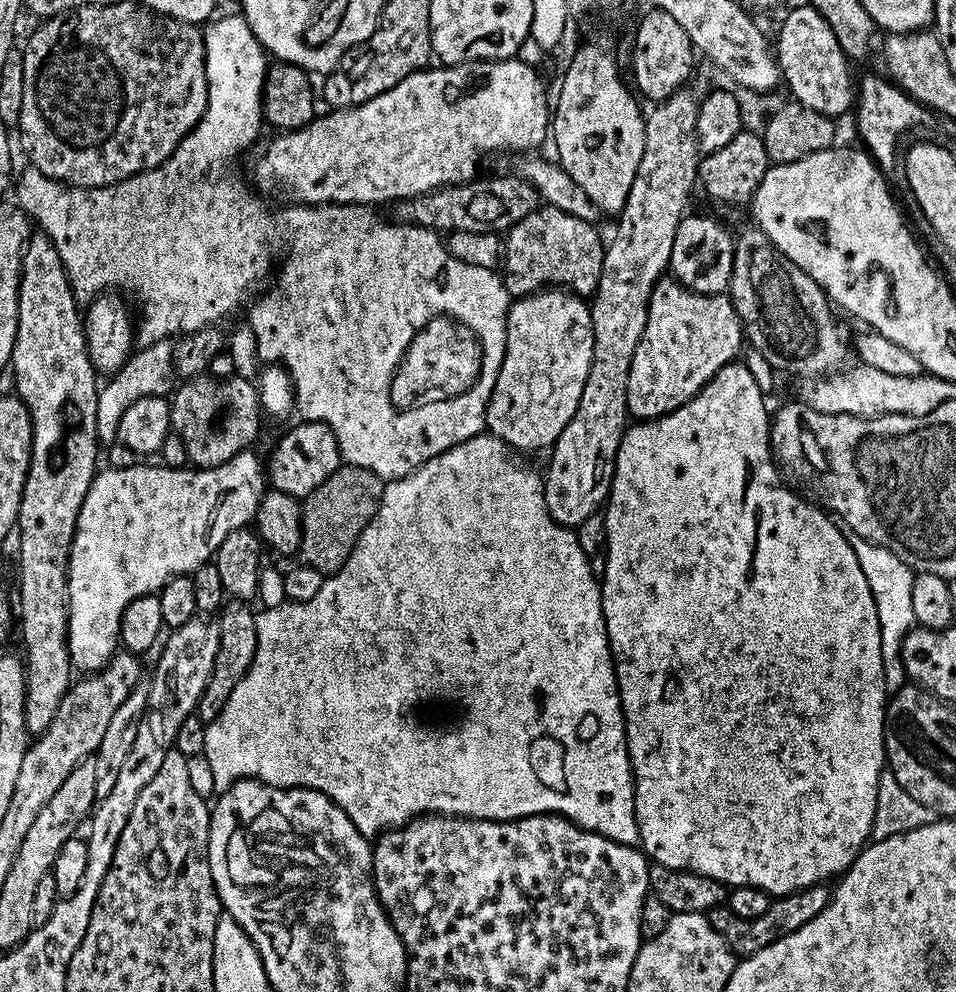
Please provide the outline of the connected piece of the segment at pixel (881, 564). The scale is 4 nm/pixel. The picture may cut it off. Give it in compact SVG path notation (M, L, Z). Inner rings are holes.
M848 532L847 537L854 554L858 554L858 566L862 566L866 582L870 582L870 594L874 594L874 606L878 610L878 626L882 638L882 662L886 666L899 665L904 655L906 634L917 627L912 604L916 572L909 564L903 564L889 548L866 542L866 538L853 532Z

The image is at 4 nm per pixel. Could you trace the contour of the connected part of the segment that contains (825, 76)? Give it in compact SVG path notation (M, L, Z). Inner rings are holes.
M801 6L781 22L776 40L774 36L774 55L780 65L783 83L786 88L788 84L795 103L810 106L810 110L833 118L841 118L853 111L854 80L852 84L852 72L848 69L850 61L842 46L838 46L834 30L826 26L826 18L822 18L816 8Z

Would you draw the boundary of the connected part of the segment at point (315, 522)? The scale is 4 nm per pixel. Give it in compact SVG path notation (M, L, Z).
M344 464L318 490L314 490L302 500L302 542L298 553L299 559L305 565L325 574L331 574L340 569L350 558L354 546L360 541L362 530L376 517L376 511L380 505L380 499L384 493L385 481L376 476L370 470L362 470L353 464Z

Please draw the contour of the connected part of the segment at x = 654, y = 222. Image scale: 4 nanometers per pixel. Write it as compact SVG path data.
M681 90L657 103L652 113L647 113L644 122L644 149L642 162L638 162L638 174L630 186L624 208L618 213L616 233L607 241L604 249L604 265L596 291L590 300L592 325L594 326L594 354L582 398L574 418L558 434L556 443L550 449L548 473L543 473L544 497L550 516L564 528L573 530L580 527L586 518L597 515L605 507L608 493L612 490L612 475L616 469L618 446L624 437L624 429L629 427L626 386L630 382L630 362L634 350L638 350L642 334L646 330L648 303L656 283L669 271L670 254L674 250L674 234L678 234L680 221L686 215L684 207L688 195L698 184L698 169L702 153L696 141L698 126L698 100L688 90Z

